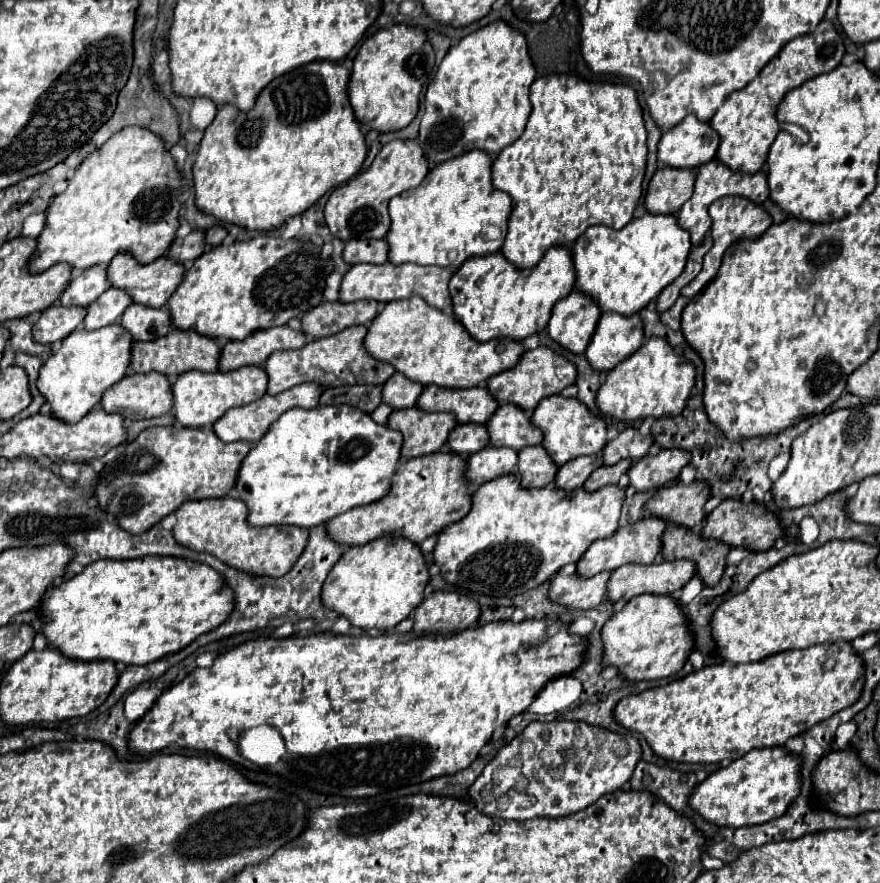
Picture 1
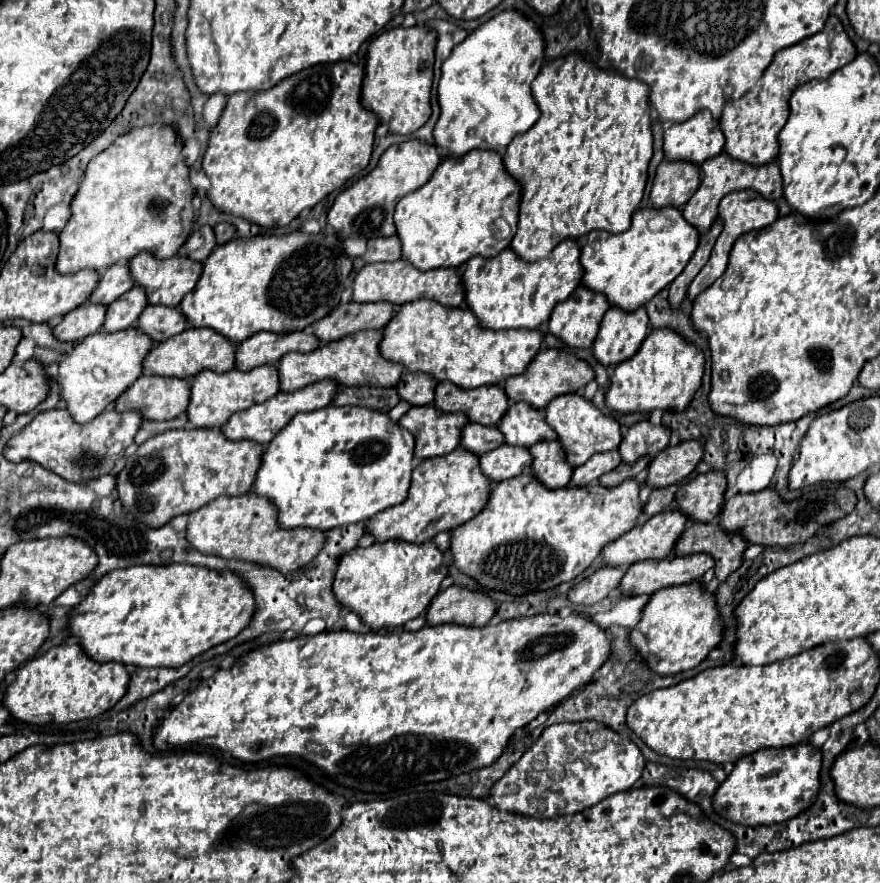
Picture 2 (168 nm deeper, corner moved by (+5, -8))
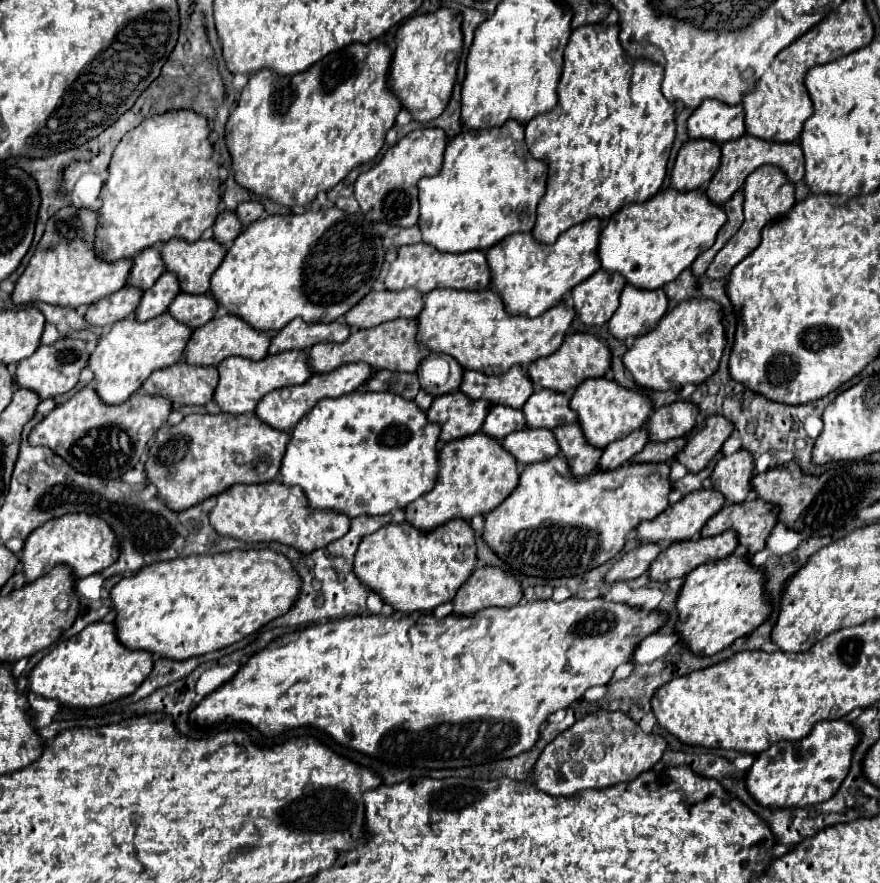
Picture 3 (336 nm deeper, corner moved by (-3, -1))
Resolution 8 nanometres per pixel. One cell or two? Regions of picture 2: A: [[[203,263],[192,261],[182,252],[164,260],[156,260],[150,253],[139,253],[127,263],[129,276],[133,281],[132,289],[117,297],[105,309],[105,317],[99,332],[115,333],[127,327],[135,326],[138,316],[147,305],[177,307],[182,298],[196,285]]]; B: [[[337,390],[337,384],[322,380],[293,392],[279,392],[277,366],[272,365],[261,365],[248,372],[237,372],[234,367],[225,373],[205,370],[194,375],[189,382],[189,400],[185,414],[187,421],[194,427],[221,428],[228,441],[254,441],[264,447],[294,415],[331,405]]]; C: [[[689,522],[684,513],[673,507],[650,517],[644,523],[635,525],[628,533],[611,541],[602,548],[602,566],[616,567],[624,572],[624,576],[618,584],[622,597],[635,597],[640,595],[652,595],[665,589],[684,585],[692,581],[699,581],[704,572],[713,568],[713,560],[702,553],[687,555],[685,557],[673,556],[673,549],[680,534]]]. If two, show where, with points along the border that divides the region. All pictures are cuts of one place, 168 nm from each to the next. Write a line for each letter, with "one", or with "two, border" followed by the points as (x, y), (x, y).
A: two, border (133, 286), (136, 285), (143, 290), (144, 299), (147, 304)
B: two, border (279, 392), (262, 402), (234, 412), (221, 428)
C: two, border (671, 555), (659, 559), (639, 560), (634, 562), (624, 572)

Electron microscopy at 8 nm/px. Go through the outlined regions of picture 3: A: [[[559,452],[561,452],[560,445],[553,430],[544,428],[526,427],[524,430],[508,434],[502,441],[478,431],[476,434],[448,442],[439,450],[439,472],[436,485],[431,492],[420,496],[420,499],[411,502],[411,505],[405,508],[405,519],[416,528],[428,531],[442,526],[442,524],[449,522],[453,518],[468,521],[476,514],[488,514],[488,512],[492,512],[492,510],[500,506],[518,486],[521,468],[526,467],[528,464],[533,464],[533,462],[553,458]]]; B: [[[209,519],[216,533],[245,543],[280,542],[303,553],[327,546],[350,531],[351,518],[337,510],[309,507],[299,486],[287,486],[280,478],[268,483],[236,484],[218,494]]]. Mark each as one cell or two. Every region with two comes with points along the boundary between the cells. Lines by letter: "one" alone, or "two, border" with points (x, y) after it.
A: two, border (501, 441), (500, 443), (515, 457), (520, 468)
B: one

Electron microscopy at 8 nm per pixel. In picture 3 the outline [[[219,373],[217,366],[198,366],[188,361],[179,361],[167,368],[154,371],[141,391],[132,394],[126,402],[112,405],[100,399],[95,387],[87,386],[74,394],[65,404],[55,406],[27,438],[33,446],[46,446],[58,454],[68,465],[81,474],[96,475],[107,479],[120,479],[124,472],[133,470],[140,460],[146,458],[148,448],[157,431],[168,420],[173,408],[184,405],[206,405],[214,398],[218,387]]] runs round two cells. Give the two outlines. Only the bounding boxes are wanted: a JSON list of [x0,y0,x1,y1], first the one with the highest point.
[[141,361,218,408],[27,386,173,479]]

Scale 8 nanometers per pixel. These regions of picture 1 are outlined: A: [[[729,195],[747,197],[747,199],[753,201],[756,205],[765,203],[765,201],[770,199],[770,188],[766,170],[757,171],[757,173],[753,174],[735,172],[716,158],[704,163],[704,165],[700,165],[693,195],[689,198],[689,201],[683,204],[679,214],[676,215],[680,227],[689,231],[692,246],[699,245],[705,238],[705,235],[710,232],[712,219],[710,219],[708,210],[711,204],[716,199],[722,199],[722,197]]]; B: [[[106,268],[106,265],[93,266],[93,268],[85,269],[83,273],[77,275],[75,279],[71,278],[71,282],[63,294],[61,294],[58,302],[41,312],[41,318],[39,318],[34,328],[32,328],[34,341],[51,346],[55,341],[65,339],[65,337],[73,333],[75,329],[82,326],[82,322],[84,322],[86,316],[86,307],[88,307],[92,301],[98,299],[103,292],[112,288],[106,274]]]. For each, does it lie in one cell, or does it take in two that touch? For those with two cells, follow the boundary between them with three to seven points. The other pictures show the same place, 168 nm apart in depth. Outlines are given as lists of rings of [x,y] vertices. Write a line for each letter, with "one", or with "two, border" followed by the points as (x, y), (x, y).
A: one
B: two, border (57, 303), (71, 305), (85, 307)

